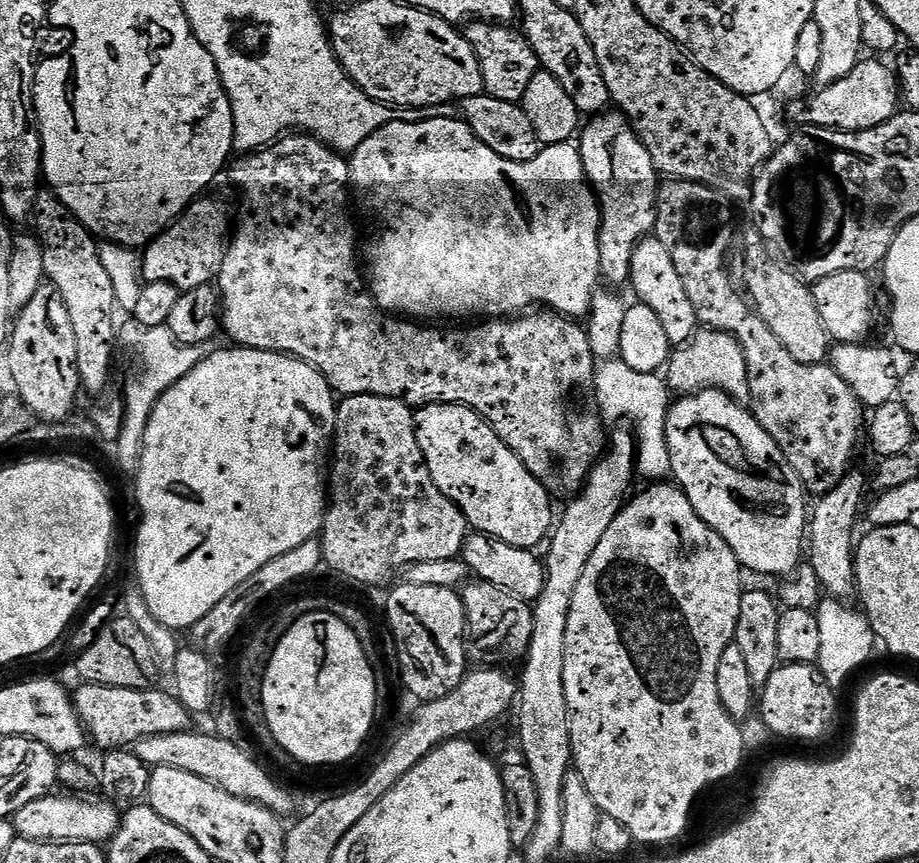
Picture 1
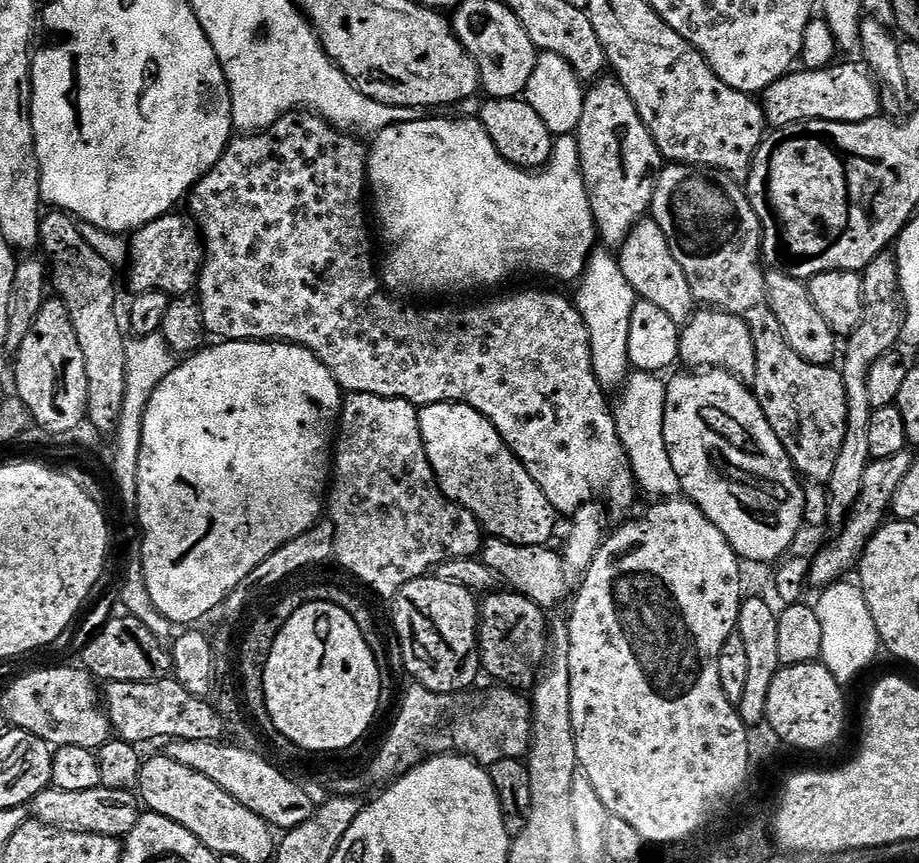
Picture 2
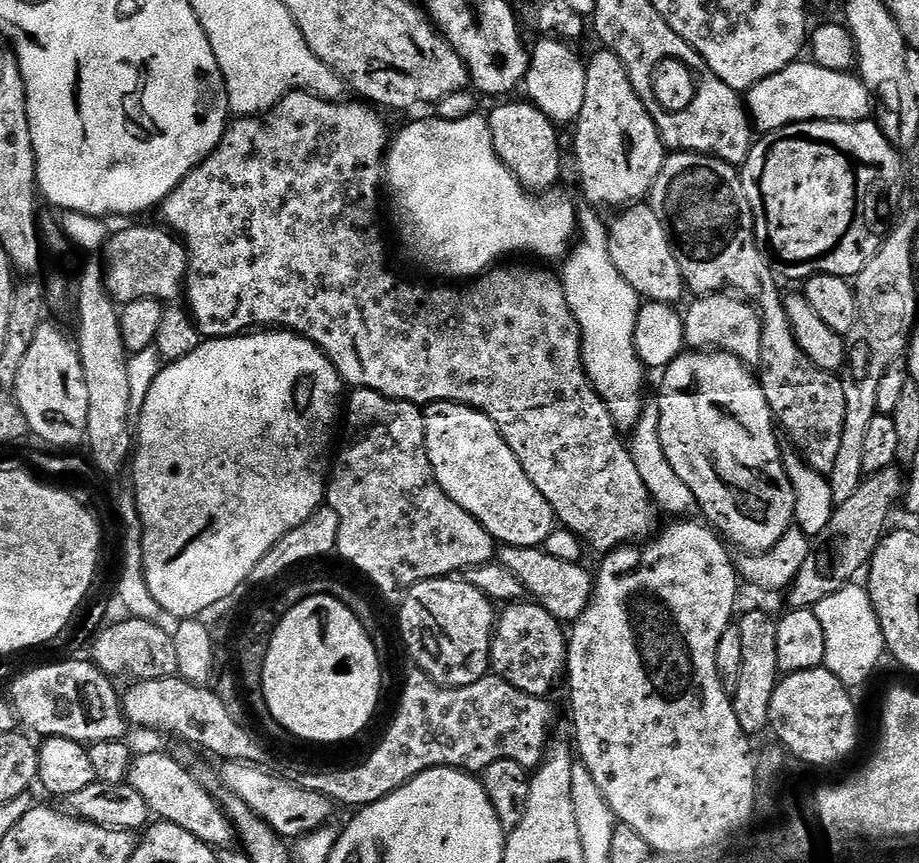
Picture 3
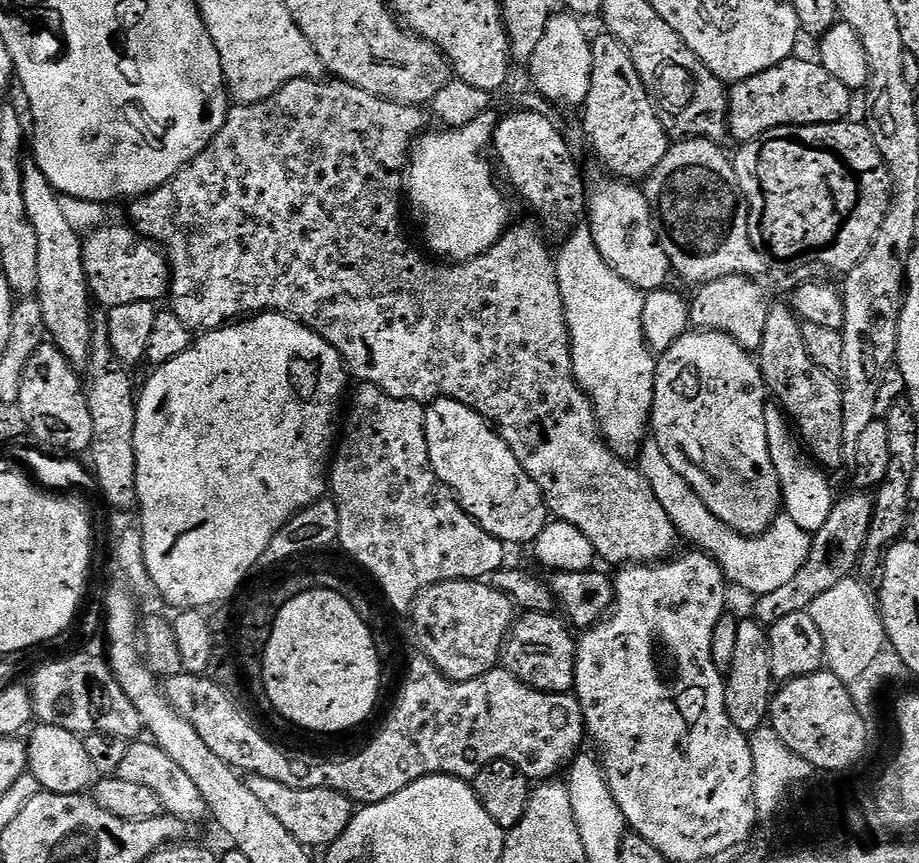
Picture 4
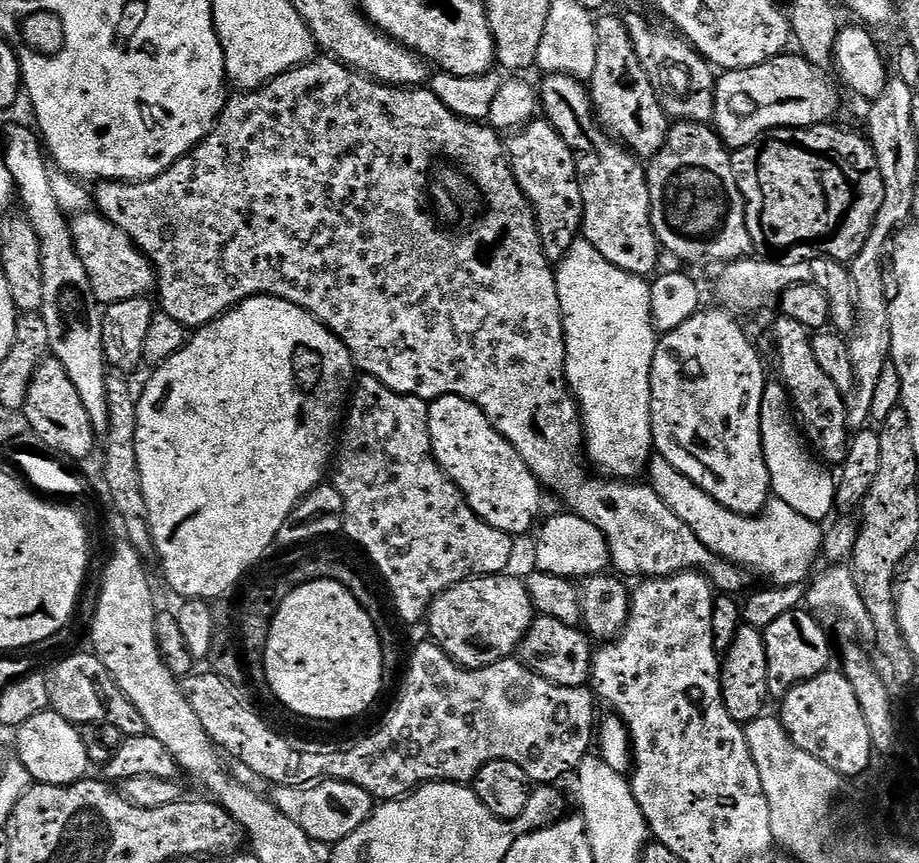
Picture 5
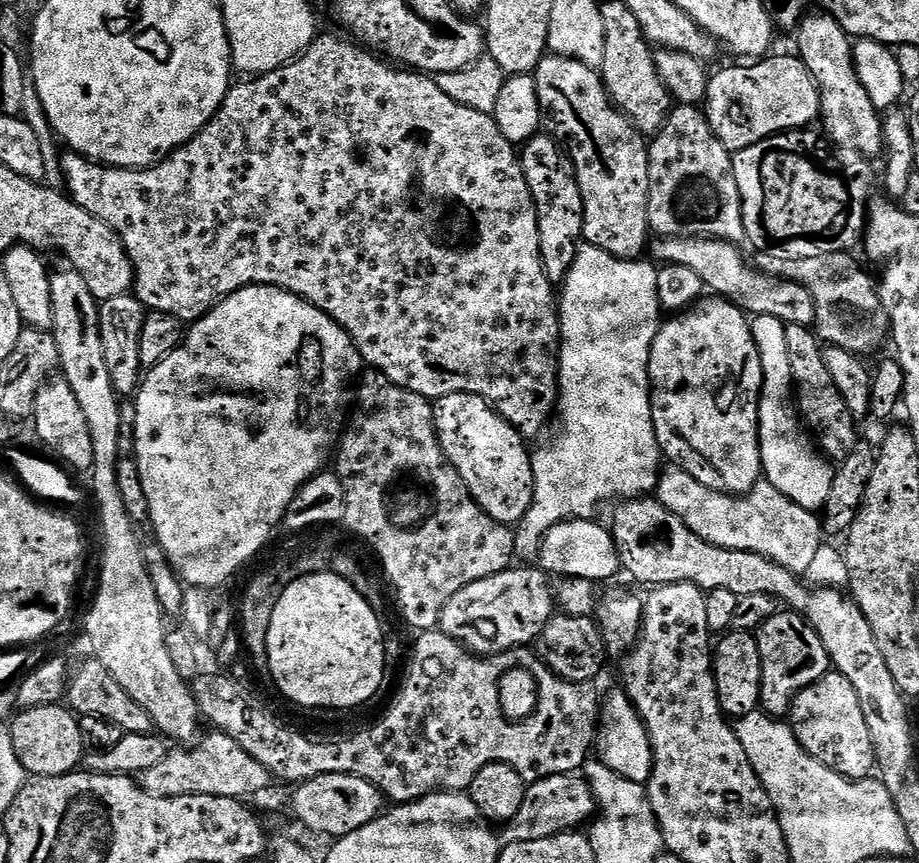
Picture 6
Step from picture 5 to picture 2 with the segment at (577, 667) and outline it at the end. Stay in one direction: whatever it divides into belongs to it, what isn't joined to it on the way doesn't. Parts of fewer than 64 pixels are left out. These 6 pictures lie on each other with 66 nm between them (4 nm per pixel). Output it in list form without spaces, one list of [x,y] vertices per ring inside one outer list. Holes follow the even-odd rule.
[[[511,590],[489,592],[479,601],[480,629],[476,632],[478,641],[478,664],[493,676],[497,685],[513,690],[528,690],[540,675],[546,657],[550,652],[550,622],[547,621],[545,609],[540,608],[530,598]]]

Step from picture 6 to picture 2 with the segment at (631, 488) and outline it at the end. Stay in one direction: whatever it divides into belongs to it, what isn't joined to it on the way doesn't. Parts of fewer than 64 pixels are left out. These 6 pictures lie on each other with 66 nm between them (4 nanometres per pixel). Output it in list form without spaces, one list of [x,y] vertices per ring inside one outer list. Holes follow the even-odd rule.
[[[608,250],[593,251],[588,257],[584,274],[575,288],[574,303],[582,314],[586,322],[586,330],[590,334],[590,354],[594,374],[601,388],[619,389],[630,372],[628,362],[630,314],[634,314],[634,306],[638,299],[636,291],[632,289],[630,282],[626,282],[626,274],[622,274],[619,259]]]

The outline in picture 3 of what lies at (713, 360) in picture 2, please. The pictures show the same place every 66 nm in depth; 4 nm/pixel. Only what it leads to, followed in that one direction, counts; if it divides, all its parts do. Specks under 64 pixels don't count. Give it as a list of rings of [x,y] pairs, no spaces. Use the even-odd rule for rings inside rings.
[[[713,294],[693,299],[684,317],[684,343],[692,350],[719,350],[737,356],[742,363],[760,363],[760,318],[753,305],[732,294]]]

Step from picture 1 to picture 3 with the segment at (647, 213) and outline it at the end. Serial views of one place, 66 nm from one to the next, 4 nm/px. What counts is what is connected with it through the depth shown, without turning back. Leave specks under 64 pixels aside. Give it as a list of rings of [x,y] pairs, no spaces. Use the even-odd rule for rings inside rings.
[[[599,50],[592,56],[592,61],[589,59],[586,64],[586,98],[582,98],[582,114],[578,114],[574,125],[576,133],[572,136],[572,152],[576,155],[576,168],[580,171],[580,188],[584,191],[583,199],[593,206],[601,206],[605,204],[608,208],[616,208],[615,210],[623,209],[625,206],[631,206],[637,202],[643,201],[649,195],[654,186],[654,182],[658,178],[658,174],[664,165],[664,157],[666,149],[662,142],[658,130],[654,126],[652,116],[649,115],[644,103],[638,98],[638,94],[634,90],[634,86],[630,82],[630,78],[626,74],[626,66],[622,66],[622,62],[616,55],[607,50]]]

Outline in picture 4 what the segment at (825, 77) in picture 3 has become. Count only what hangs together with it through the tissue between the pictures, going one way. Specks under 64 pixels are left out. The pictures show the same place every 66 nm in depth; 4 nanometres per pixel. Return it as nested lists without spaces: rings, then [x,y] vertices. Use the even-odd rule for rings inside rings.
[[[789,58],[754,78],[731,85],[728,92],[728,130],[736,142],[756,140],[764,132],[790,124],[838,124],[852,108],[853,89],[826,74],[819,62]]]

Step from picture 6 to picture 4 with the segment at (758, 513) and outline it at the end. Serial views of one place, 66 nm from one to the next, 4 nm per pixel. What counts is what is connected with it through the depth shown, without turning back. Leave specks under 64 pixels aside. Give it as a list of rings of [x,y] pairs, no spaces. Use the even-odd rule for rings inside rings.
[[[645,439],[644,447],[640,449],[638,467],[646,482],[650,482],[650,490],[654,490],[662,510],[666,510],[670,522],[674,522],[677,533],[692,543],[689,545],[714,557],[729,585],[737,584],[742,591],[752,592],[753,597],[770,594],[773,590],[779,590],[785,582],[791,582],[794,574],[802,570],[806,558],[810,558],[813,533],[802,530],[802,526],[798,526],[794,518],[787,514],[777,516],[775,522],[757,536],[743,536],[726,526],[726,522],[719,520],[708,509],[706,502],[694,494],[686,478],[682,478],[682,474],[666,462],[666,454],[662,454],[656,440]]]

